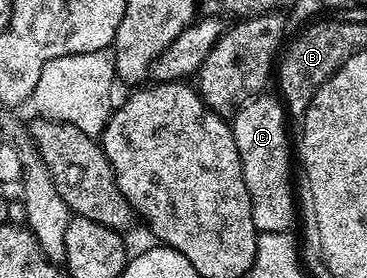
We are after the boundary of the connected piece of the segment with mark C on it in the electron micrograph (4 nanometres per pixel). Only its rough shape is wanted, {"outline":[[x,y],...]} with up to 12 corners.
{"outline":[[278,96],[251,98],[230,122],[253,223],[295,221],[287,121]]}

